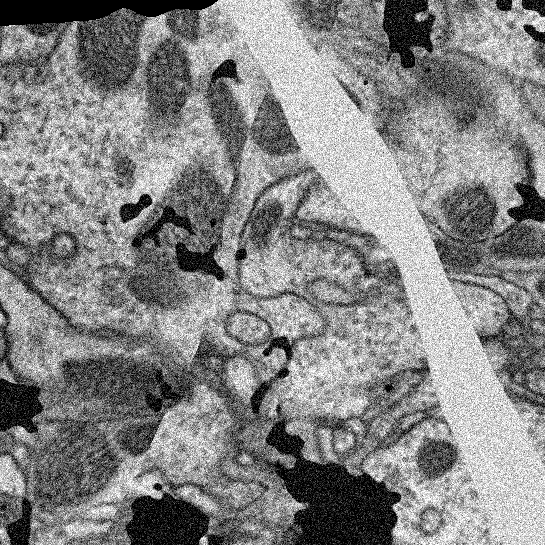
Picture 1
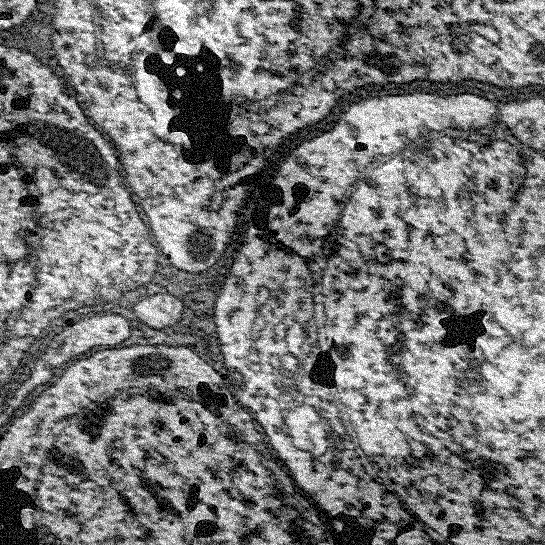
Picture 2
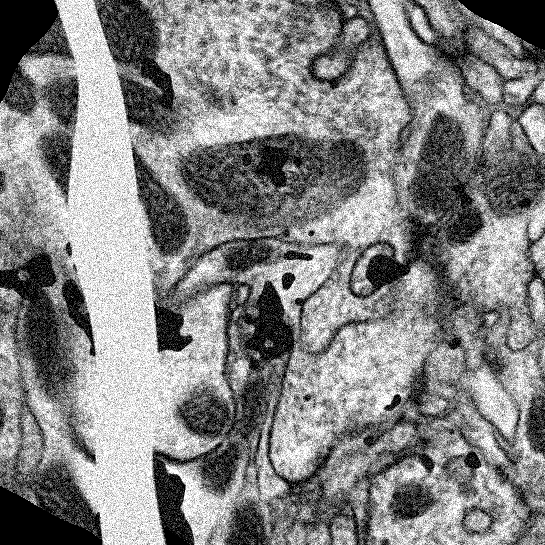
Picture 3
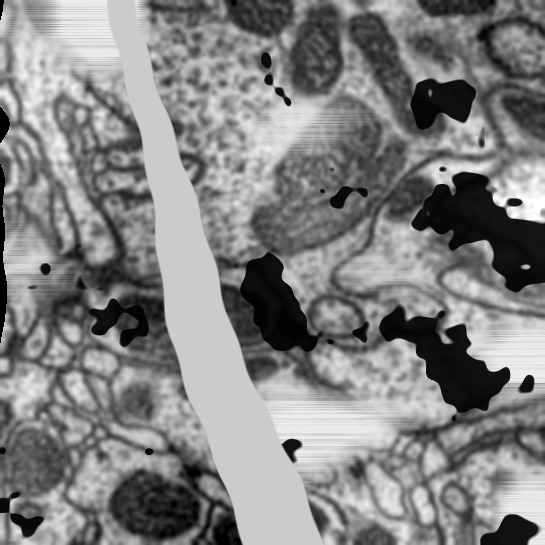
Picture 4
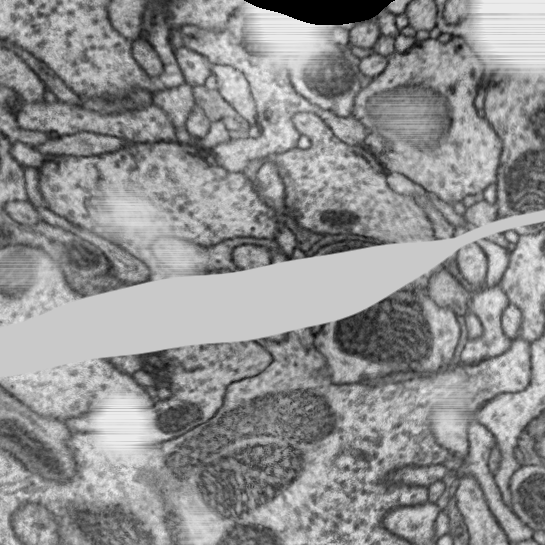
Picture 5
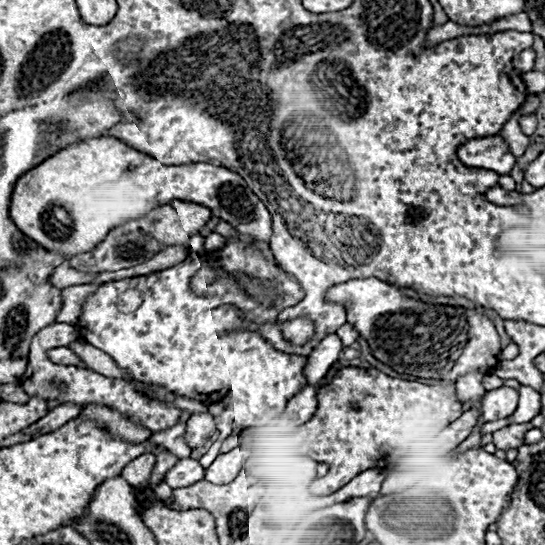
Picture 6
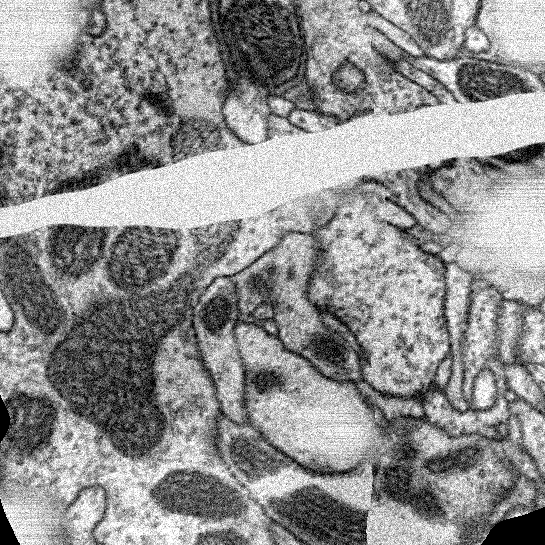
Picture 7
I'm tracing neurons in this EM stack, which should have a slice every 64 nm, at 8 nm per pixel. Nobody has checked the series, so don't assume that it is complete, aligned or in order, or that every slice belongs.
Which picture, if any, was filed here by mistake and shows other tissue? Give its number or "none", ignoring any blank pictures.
2

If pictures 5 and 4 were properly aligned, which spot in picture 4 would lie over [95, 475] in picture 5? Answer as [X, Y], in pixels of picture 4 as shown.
[477, 106]

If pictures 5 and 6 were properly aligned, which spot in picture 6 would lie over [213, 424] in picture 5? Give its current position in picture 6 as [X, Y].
[272, 208]

